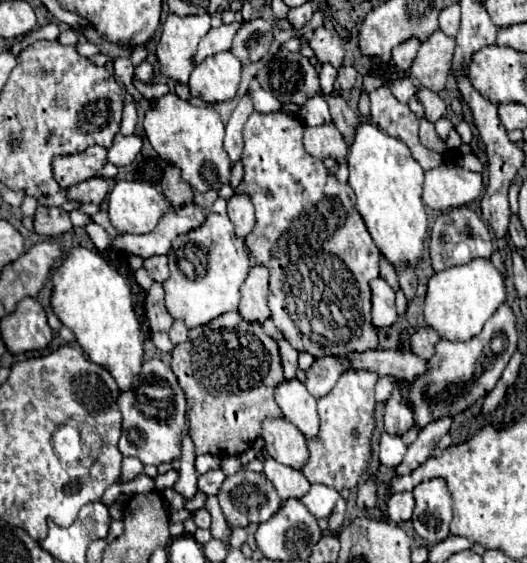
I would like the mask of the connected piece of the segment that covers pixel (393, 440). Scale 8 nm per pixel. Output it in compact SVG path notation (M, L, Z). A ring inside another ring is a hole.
M384 431L380 437L380 463L388 467L398 467L400 461L404 459L404 453L406 445L400 441L400 437Z

